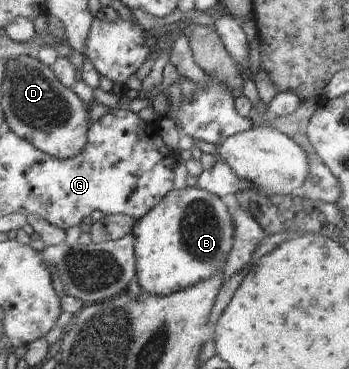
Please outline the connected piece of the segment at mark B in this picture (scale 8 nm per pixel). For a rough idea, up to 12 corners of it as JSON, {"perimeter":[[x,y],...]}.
{"perimeter":[[170,190],[135,223],[142,291],[169,296],[224,271],[221,197]]}

